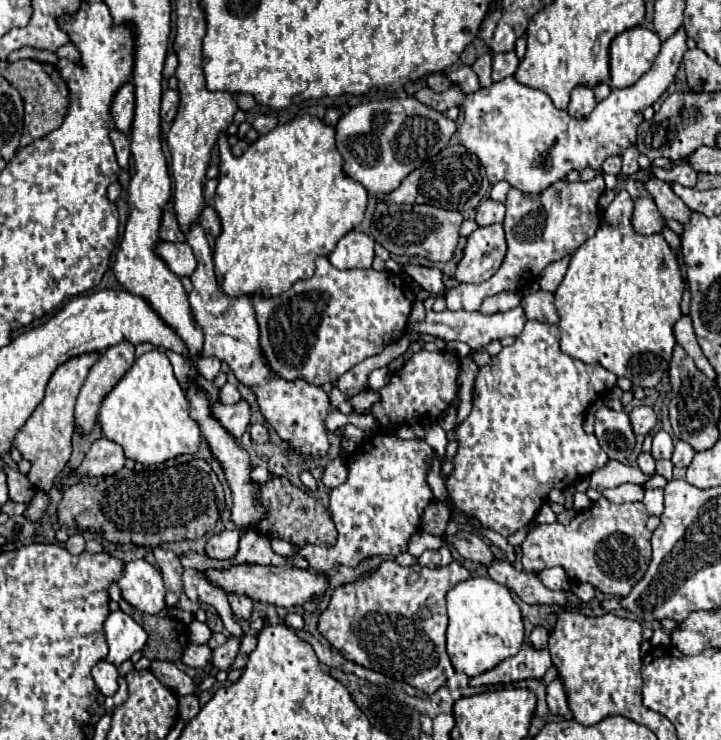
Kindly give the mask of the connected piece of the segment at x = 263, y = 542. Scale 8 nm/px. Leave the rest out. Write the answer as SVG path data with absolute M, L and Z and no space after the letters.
M244 532L242 540L240 540L240 550L234 558L220 562L218 566L236 566L242 562L250 562L250 564L260 564L260 566L283 566L287 560L280 558L278 554L272 552L270 548L270 538L264 534L256 534L256 532Z

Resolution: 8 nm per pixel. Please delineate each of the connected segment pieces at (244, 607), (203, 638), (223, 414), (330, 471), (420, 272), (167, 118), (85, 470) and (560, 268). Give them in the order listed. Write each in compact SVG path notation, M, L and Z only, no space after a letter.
M228 594L228 600L230 600L230 606L232 606L232 612L246 620L250 614L252 614L252 608L254 608L254 602L250 598L246 598L244 594Z
M194 620L194 622L188 626L188 630L190 630L190 642L192 642L192 644L206 644L208 638L212 636L212 632L208 630L208 626L202 624L202 622L198 622L198 620Z
M214 400L212 410L214 410L214 416L224 424L224 428L236 440L240 440L246 426L250 424L250 404L246 400L240 400L238 404L224 406L224 404L216 404L216 400Z
M334 458L322 472L322 484L328 488L336 488L346 480L346 474L348 474L346 462L342 458Z
M404 266L404 270L432 296L442 296L446 286L442 272L438 268L422 268L422 266Z
M166 90L162 96L162 120L164 122L172 122L178 110L178 102L180 102L180 94L178 90Z
M100 438L92 444L92 448L88 450L84 462L76 472L86 476L110 476L122 470L124 464L126 456L122 454L122 448L108 438Z
M570 256L562 258L560 262L554 262L554 264L550 264L550 266L548 266L548 268L546 268L546 270L540 274L540 278L538 278L538 284L540 284L540 288L542 288L542 290L554 292L554 290L558 288L558 284L562 282L562 278L564 278L564 274L566 274L568 260L570 260Z

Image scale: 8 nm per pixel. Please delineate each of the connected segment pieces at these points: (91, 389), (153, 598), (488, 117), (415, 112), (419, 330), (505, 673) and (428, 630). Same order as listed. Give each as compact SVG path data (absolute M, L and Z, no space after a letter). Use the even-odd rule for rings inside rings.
M122 342L100 352L98 362L92 366L76 402L76 424L88 432L98 418L98 408L104 396L134 364L134 346Z
M144 558L132 560L124 566L118 586L122 590L122 598L146 614L158 614L166 608L166 588L162 576Z
M678 28L678 32L662 44L662 50L660 50L658 58L654 60L654 66L650 68L650 72L646 72L630 88L612 88L610 96L606 100L602 100L600 104L596 104L594 112L582 120L574 120L566 110L554 108L548 94L528 88L528 86L516 82L514 78L504 78L502 82L496 82L490 88L481 88L469 93L462 104L464 124L458 130L462 144L472 154L476 154L480 158L480 164L484 166L486 176L492 184L506 180L510 186L514 186L522 192L528 192L528 194L540 194L556 180L566 178L566 174L570 170L584 170L586 166L596 170L602 166L602 162L608 156L614 156L614 154L620 156L628 146L632 146L636 142L636 130L644 120L642 112L646 106L652 106L662 96L662 92L672 84L674 74L682 62L682 56L688 50L686 38L688 38L686 28Z
M408 96L350 108L336 124L336 146L346 160L348 176L364 184L370 194L384 196L396 190L412 170L444 150L454 134L454 120Z
M518 306L514 310L508 310L508 312L498 312L498 314L492 314L492 316L484 316L480 312L466 312L466 310L444 310L444 312L426 312L426 318L422 322L408 322L408 328L414 330L416 334L430 334L430 336L436 336L436 338L442 338L446 342L450 340L460 340L460 342L466 342L470 348L478 348L478 346L488 346L492 340L500 340L504 336L518 336L524 328L524 322L526 322L526 316L524 316L524 310Z
M523 618L525 641L522 648L520 648L520 652L516 656L510 656L510 658L502 660L492 670L488 670L480 676L474 676L470 680L472 686L518 682L518 680L526 680L526 678L542 678L546 674L546 670L552 666L550 652L548 652L548 648L534 650L534 646L530 646L528 640L530 634L526 634L526 620L526 618Z
M394 560L382 562L378 572L372 576L358 580L354 584L342 586L334 592L330 598L328 608L320 614L318 620L318 632L346 658L352 660L364 668L372 668L376 672L382 672L384 676L392 680L404 680L410 686L434 694L450 674L454 674L454 668L450 664L450 658L446 654L446 626L448 626L448 616L446 616L446 602L444 596L446 592L456 586L458 582L468 580L470 574L468 570L458 564L456 560L450 562L444 568L424 568L424 566L398 566ZM410 572L418 574L418 580L414 584L406 584L406 576Z

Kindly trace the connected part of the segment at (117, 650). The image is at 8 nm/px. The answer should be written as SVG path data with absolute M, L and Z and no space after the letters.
M114 610L108 614L104 622L106 642L108 642L108 656L106 662L120 666L124 660L128 660L134 652L142 650L146 644L146 632L140 624L136 624L128 614L122 610Z

